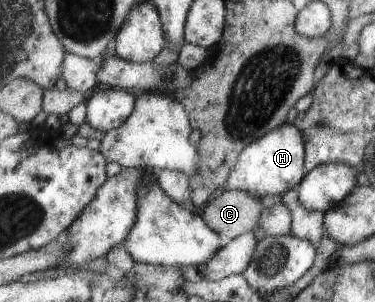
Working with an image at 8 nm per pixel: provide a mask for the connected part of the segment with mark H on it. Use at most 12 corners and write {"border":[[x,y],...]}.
{"border":[[285,122],[240,153],[226,189],[259,198],[300,187],[304,134]]}

